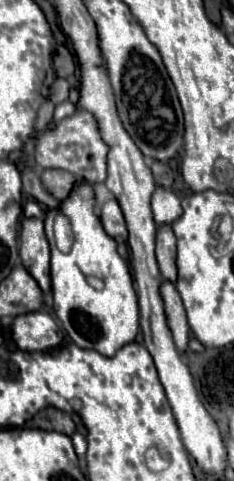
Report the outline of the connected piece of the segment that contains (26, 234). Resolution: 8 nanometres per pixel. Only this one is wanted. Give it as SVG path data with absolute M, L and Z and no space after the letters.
M23 219L19 229L19 255L25 269L33 275L43 295L51 295L51 271L49 271L49 241L45 237L43 219Z

